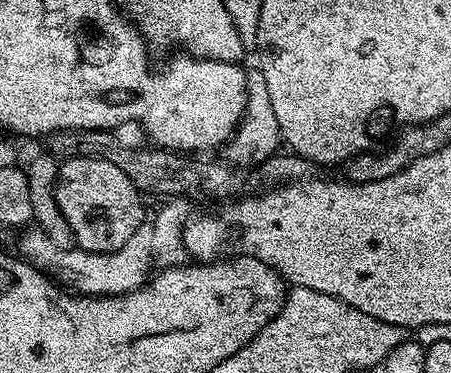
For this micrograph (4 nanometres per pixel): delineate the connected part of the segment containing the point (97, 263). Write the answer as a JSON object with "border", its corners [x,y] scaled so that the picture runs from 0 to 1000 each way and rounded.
{"border":[[[89,611],[67,614],[64,622],[62,700],[124,748],[137,769],[173,791],[235,799],[257,788],[279,788],[324,764],[335,743],[341,692],[206,692],[211,676],[193,676],[177,665],[129,662]]]}

